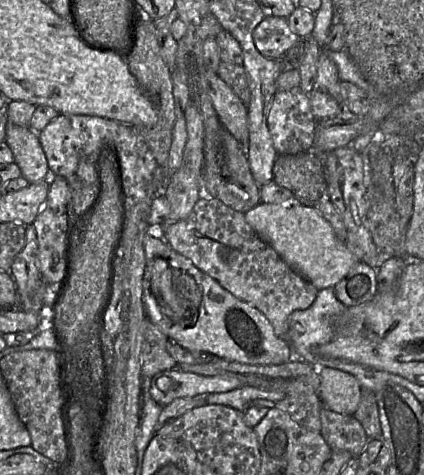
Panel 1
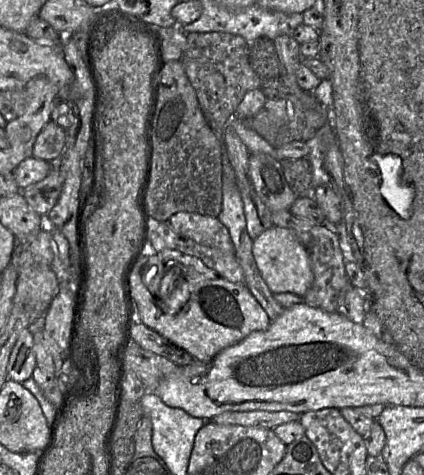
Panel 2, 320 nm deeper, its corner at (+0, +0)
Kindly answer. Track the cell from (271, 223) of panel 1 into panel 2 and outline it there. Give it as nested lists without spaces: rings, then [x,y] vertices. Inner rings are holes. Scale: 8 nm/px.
[[[272,226],[254,239],[253,256],[273,294],[290,292],[304,297],[313,284],[314,274],[308,252],[296,236],[286,228]]]

